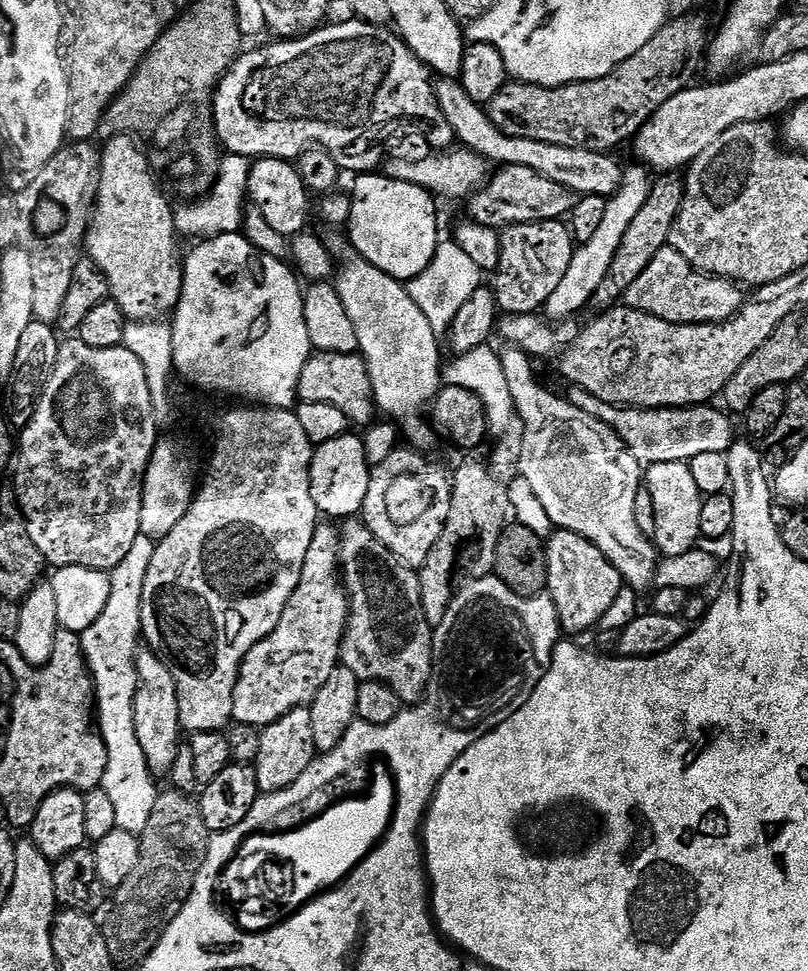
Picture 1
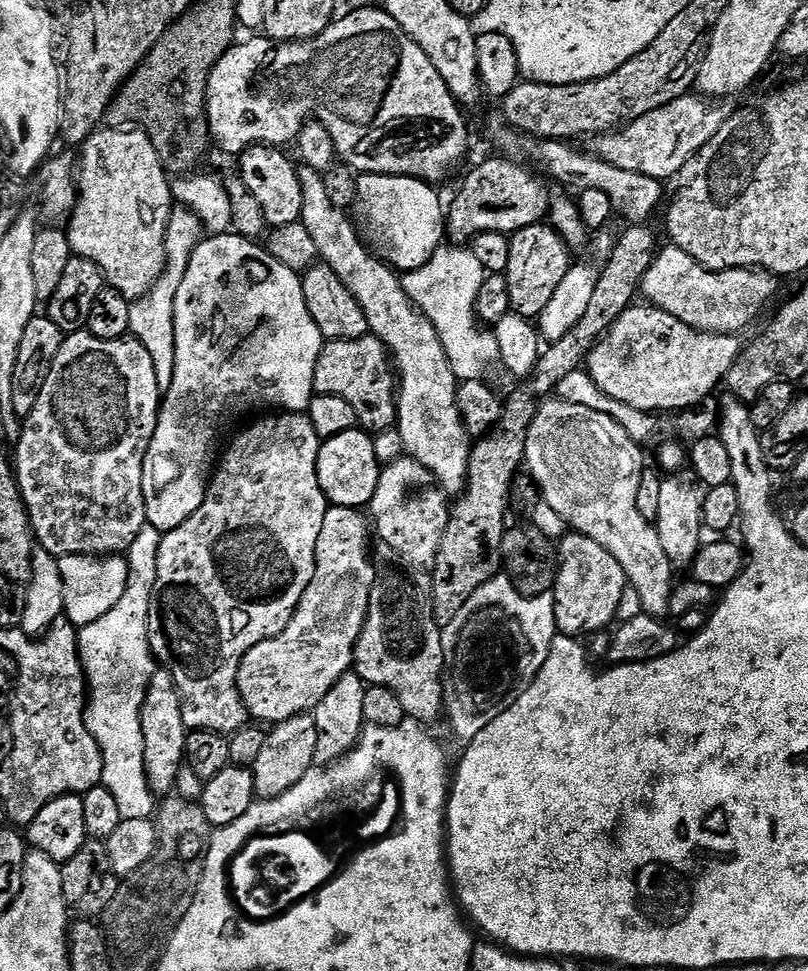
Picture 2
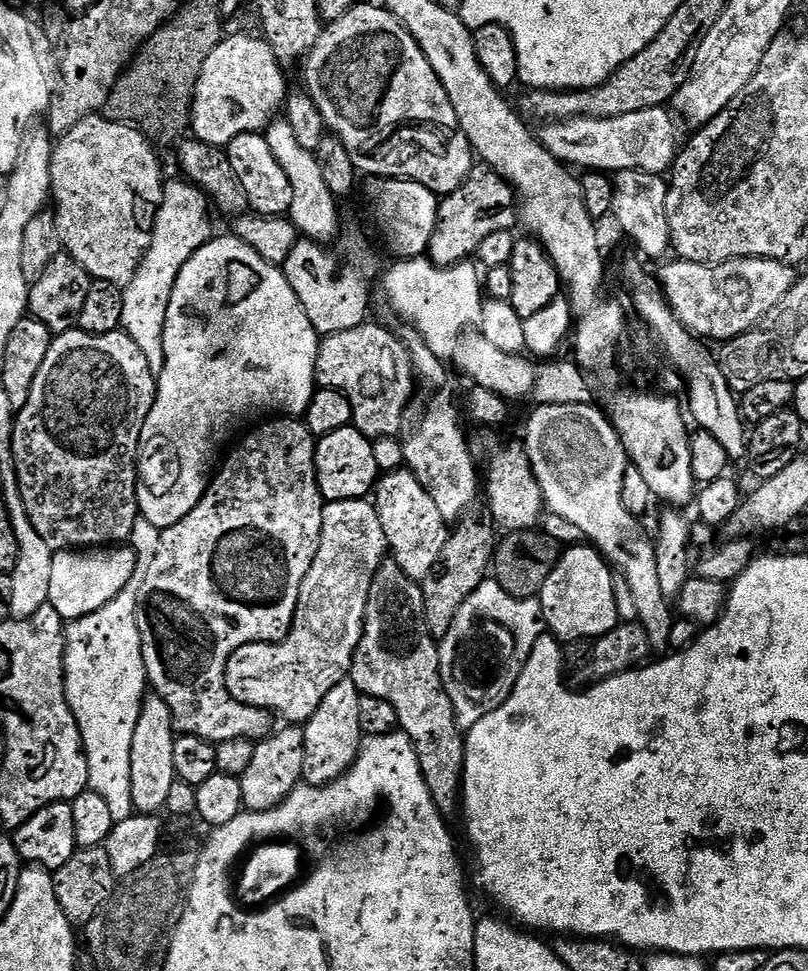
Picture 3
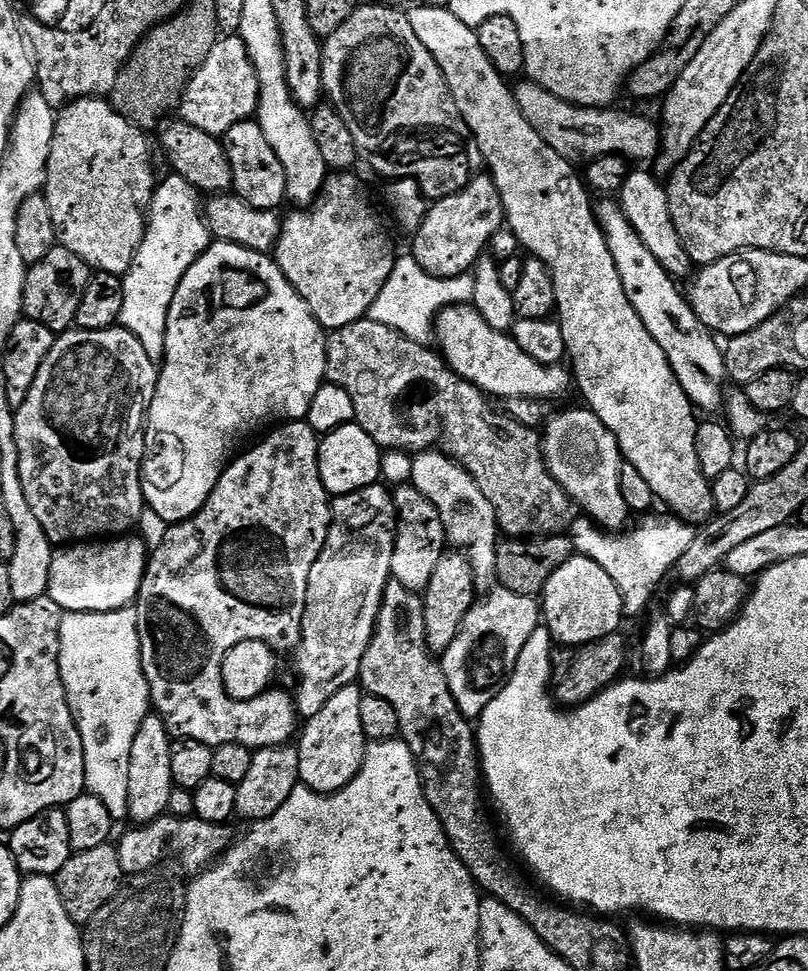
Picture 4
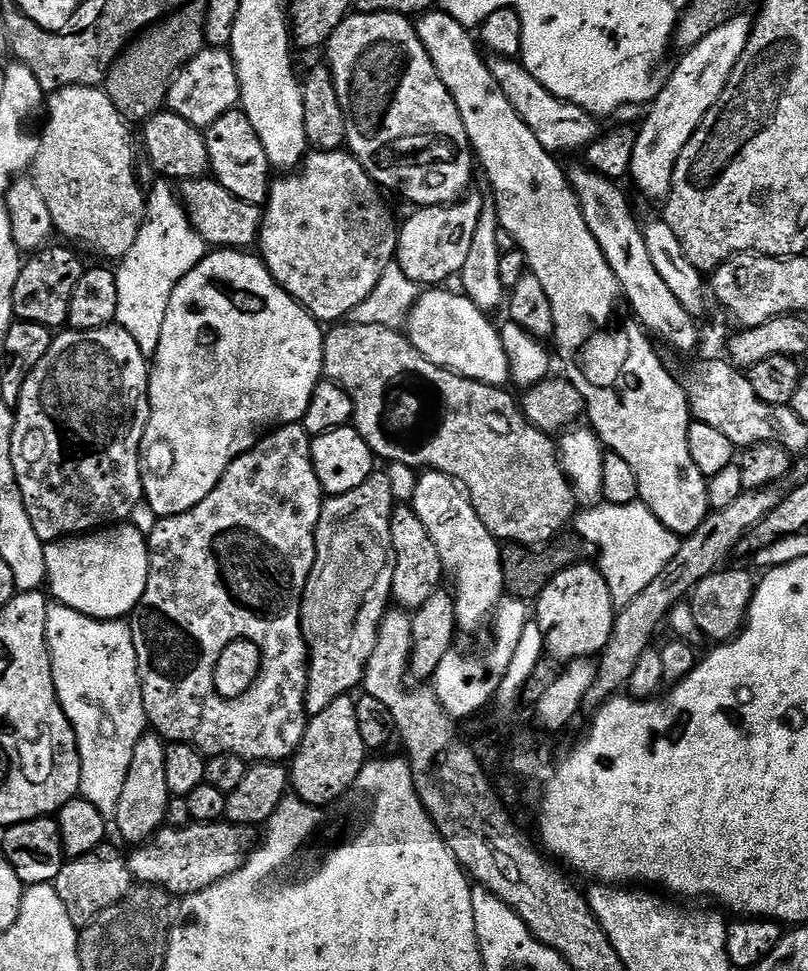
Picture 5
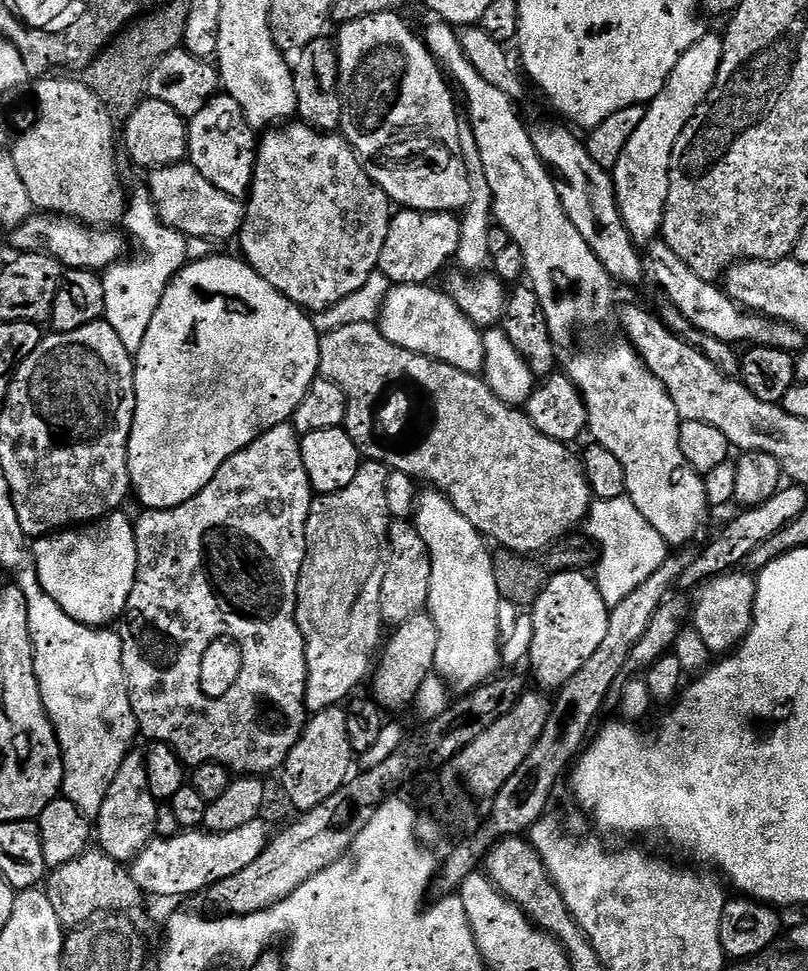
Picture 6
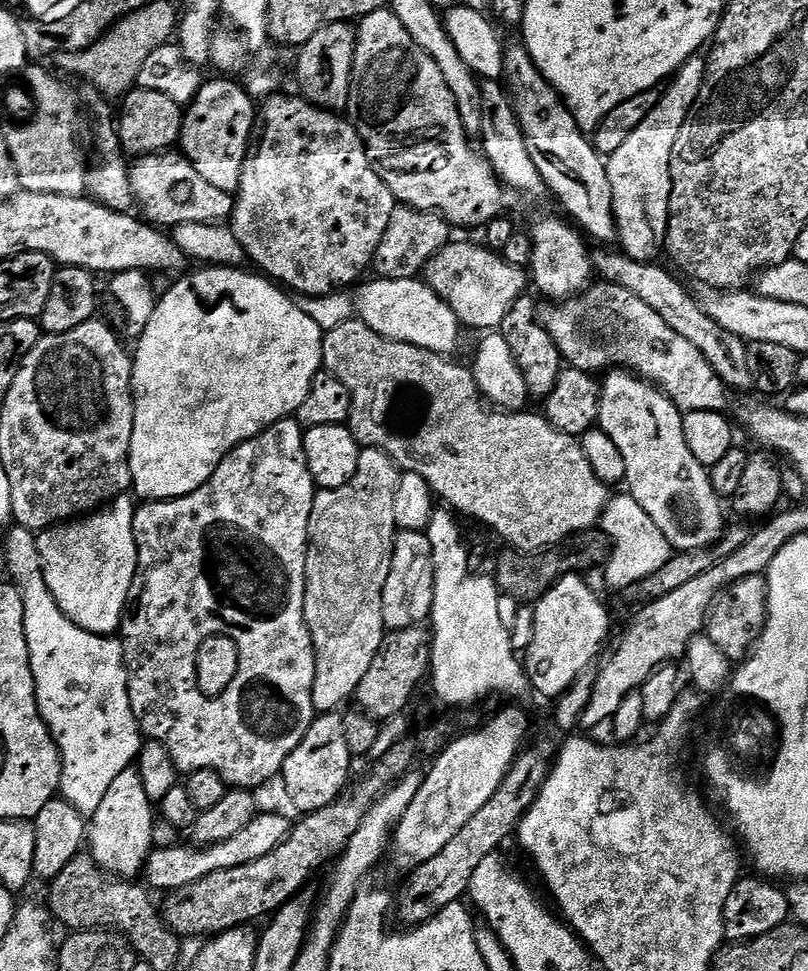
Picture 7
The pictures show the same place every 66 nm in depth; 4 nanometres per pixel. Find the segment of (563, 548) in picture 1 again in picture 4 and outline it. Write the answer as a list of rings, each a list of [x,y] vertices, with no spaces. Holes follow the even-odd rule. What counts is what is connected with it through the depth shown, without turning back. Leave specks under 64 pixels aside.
[[[574,554],[546,582],[542,593],[542,624],[557,645],[589,644],[598,638],[620,632],[620,615],[626,612],[626,602],[598,562],[588,556]]]

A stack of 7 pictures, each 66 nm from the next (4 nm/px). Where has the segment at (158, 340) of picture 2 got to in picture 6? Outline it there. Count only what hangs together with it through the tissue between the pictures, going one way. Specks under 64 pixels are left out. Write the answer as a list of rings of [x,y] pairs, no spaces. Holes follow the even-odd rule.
[[[159,217],[146,218],[142,224],[134,230],[137,238],[142,241],[145,256],[138,260],[124,260],[117,265],[112,265],[104,274],[104,293],[107,302],[105,304],[105,321],[114,326],[125,343],[132,346],[137,340],[142,340],[147,336],[149,330],[154,325],[157,316],[160,313],[161,302],[165,296],[165,290],[175,279],[177,273],[186,265],[190,256],[190,242],[186,234],[165,224]]]

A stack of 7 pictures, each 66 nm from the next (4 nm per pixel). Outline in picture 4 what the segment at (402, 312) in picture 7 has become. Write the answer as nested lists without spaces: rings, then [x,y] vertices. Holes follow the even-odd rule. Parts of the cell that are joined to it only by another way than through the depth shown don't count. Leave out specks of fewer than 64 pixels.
[[[452,305],[436,315],[435,343],[440,343],[442,359],[456,375],[469,380],[475,388],[495,398],[534,398],[547,401],[550,396],[564,396],[574,384],[574,377],[563,363],[540,364],[521,350],[511,335],[492,329],[473,305]]]

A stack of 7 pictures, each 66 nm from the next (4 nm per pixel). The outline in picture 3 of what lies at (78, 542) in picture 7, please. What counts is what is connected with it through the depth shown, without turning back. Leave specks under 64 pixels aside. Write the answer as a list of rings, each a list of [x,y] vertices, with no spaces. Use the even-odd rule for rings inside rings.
[[[101,546],[87,550],[60,550],[53,558],[48,601],[65,622],[97,612],[115,600],[117,594],[137,575],[138,557],[128,546]]]

